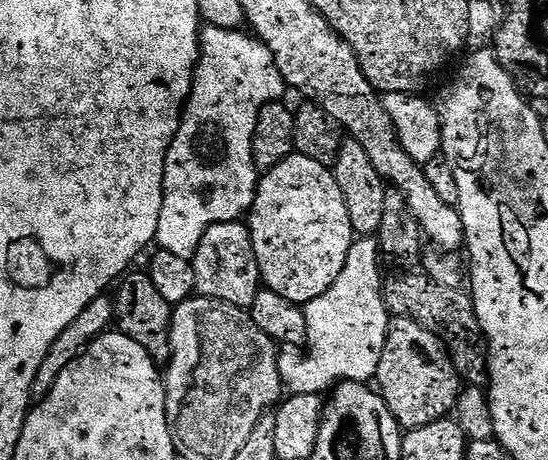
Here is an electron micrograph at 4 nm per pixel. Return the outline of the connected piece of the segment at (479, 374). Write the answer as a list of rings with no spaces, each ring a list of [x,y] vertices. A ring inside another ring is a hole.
[[[406,272],[403,278],[394,278],[385,283],[386,306],[394,318],[407,318],[419,322],[424,328],[433,330],[446,350],[458,377],[463,383],[480,386],[490,385],[490,364],[488,361],[488,343],[480,328],[480,320],[474,311],[473,297],[465,289],[441,287],[423,272]]]

